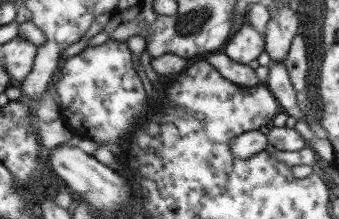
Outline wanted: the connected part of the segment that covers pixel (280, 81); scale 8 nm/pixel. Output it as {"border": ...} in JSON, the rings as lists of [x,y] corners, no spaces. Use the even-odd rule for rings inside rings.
{"border":[[[271,63],[268,68],[269,75],[263,84],[278,102],[280,110],[296,120],[302,118],[303,114],[296,105],[296,91],[292,87],[282,63]]]}

